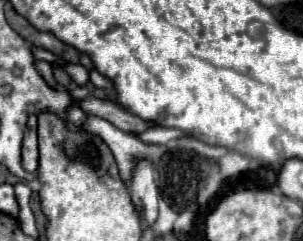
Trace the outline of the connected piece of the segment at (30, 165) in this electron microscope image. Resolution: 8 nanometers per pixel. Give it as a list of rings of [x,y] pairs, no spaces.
[[[28,127],[26,133],[24,133],[22,165],[28,173],[36,173],[36,169],[38,169],[38,139],[36,139],[36,129],[34,127]]]

